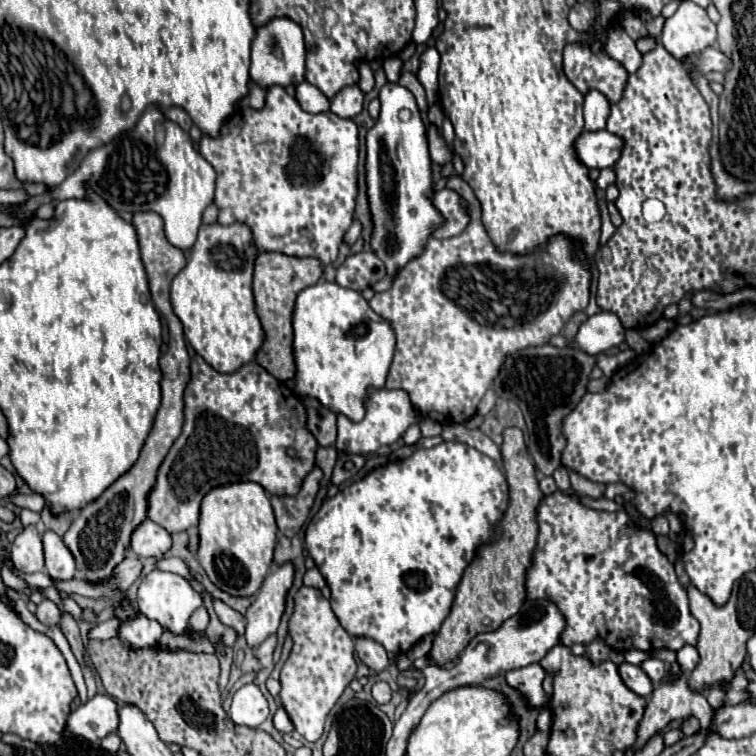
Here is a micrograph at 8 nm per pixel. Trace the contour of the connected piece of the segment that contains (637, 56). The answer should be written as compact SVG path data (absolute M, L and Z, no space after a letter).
M611 28L609 30L609 38L607 38L607 46L605 46L607 54L615 60L619 60L631 74L635 70L639 70L639 66L643 64L643 56L637 50L633 38L623 30L623 28Z

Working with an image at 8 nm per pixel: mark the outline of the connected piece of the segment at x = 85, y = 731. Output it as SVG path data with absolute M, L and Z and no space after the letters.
M97 694L95 698L81 704L69 714L67 720L67 728L87 742L103 740L107 734L117 730L117 724L117 704L105 694Z

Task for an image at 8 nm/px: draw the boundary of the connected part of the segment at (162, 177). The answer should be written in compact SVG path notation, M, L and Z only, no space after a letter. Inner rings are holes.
M149 108L133 130L123 132L113 142L89 152L81 166L53 192L27 198L19 210L19 216L33 216L33 210L37 210L43 202L69 198L85 200L87 190L99 194L117 212L157 212L165 222L167 240L179 250L189 250L195 244L197 230L201 226L201 214L213 202L215 170L193 148L187 132L165 120L161 110ZM155 118L159 122L155 122Z

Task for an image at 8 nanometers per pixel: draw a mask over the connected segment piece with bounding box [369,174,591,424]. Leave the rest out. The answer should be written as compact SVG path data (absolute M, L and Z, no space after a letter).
M453 174L449 180L447 180L447 188L449 190L455 190L459 192L471 206L471 222L467 224L467 228L459 234L459 236L453 236L453 238L443 238L443 240L437 240L437 238L429 238L423 246L423 252L419 256L415 256L413 260L407 262L407 266L395 276L393 280L393 286L387 290L387 292L381 292L381 294L375 294L373 300L369 302L371 308L383 318L383 320L389 320L395 336L397 336L397 348L395 348L395 356L393 356L393 364L391 364L391 370L389 370L389 376L387 376L387 384L385 388L387 390L405 390L411 398L411 404L421 412L421 414L429 414L433 416L437 422L441 424L455 424L455 422L465 422L469 420L475 410L477 410L477 404L479 400L483 398L483 394L489 390L489 386L493 384L499 368L501 368L501 362L503 362L503 356L515 352L515 350L521 350L521 348L527 348L527 346L539 346L539 344L547 344L549 338L553 334L559 334L565 326L565 322L571 318L571 314L579 312L579 310L585 310L587 302L589 302L589 280L591 280L591 272L583 268L583 264L575 258L575 250L579 246L575 246L569 238L565 236L555 236L551 238L551 242L547 244L545 250L541 252L535 252L531 256L513 256L513 254L499 254L493 246L493 242L489 240L487 232L485 232L485 226L481 222L481 212L477 208L477 202L475 202L475 194L473 190L469 188L467 182L463 182L457 174Z

